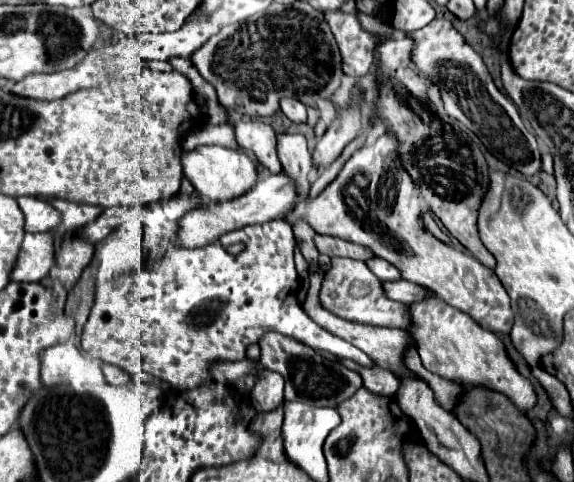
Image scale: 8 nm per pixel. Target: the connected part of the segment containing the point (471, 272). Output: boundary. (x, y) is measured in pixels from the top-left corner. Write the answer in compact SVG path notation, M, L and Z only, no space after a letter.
M384 133L374 145L352 153L338 177L318 197L300 201L300 205L296 203L284 219L288 223L304 219L320 235L332 235L370 249L374 257L396 265L402 279L426 287L492 333L510 333L512 329L510 297L494 271L480 265L462 249L442 243L422 225L416 185L412 185L412 179L402 169L396 155L396 139L390 133Z

